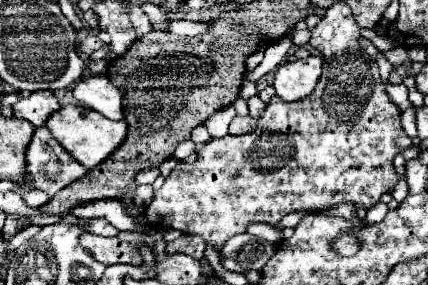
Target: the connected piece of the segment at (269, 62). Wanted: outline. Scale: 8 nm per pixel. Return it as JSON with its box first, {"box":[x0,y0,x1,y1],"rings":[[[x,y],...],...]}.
{"box":[248,36,292,82],"rings":[[[284,36],[284,38],[276,40],[274,44],[270,44],[270,46],[268,46],[268,50],[264,52],[264,54],[266,54],[266,56],[264,56],[264,60],[256,66],[256,70],[254,70],[252,74],[248,74],[248,78],[250,78],[250,80],[254,80],[254,82],[258,82],[262,76],[266,76],[268,72],[272,72],[278,64],[282,64],[282,62],[284,62],[286,52],[288,52],[288,48],[290,48],[290,46],[292,46],[290,36]]]}

